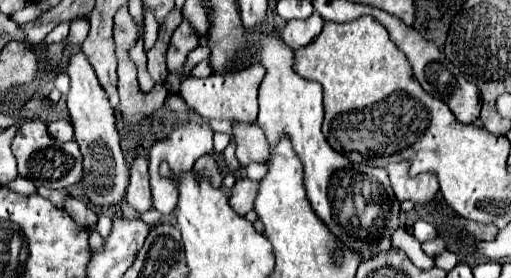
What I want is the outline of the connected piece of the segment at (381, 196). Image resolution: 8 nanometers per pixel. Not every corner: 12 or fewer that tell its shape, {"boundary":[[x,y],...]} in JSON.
{"boundary":[[281,37],[257,125],[291,139],[313,211],[361,261],[401,223],[387,169],[353,167],[321,133],[323,89]]}

